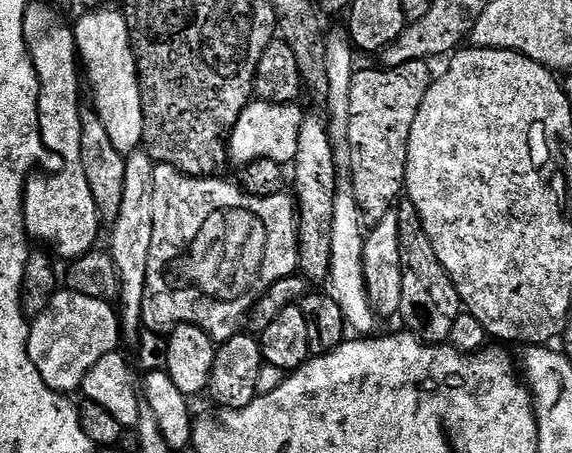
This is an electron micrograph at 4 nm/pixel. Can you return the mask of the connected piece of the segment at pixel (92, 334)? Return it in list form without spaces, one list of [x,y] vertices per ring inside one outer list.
[[[65,288],[53,296],[42,314],[32,317],[29,326],[28,357],[31,358],[31,362],[35,362],[35,370],[39,370],[43,382],[47,382],[51,390],[62,394],[73,394],[73,391],[77,392],[82,387],[88,372],[104,355],[118,351],[117,343],[120,340],[123,340],[120,315],[110,301],[75,294]]]

